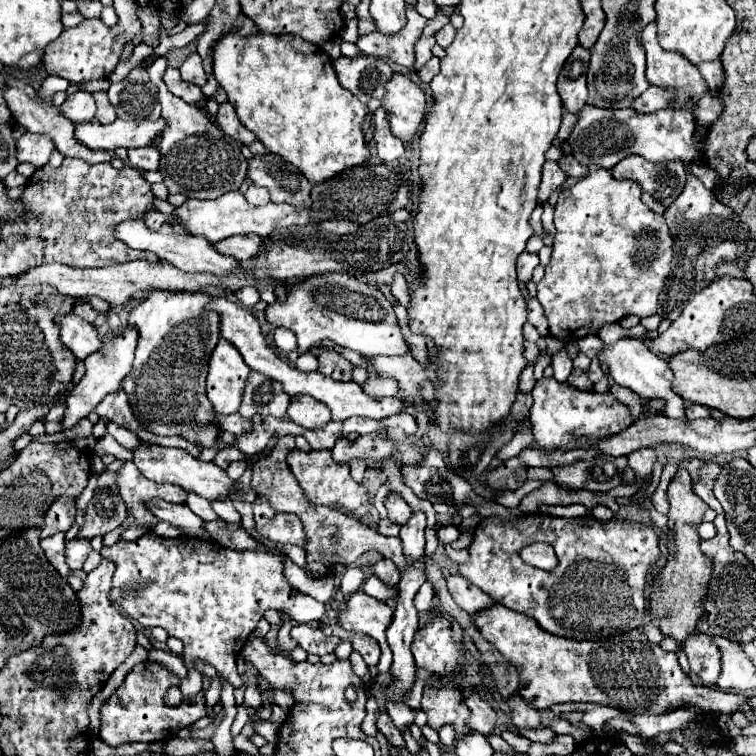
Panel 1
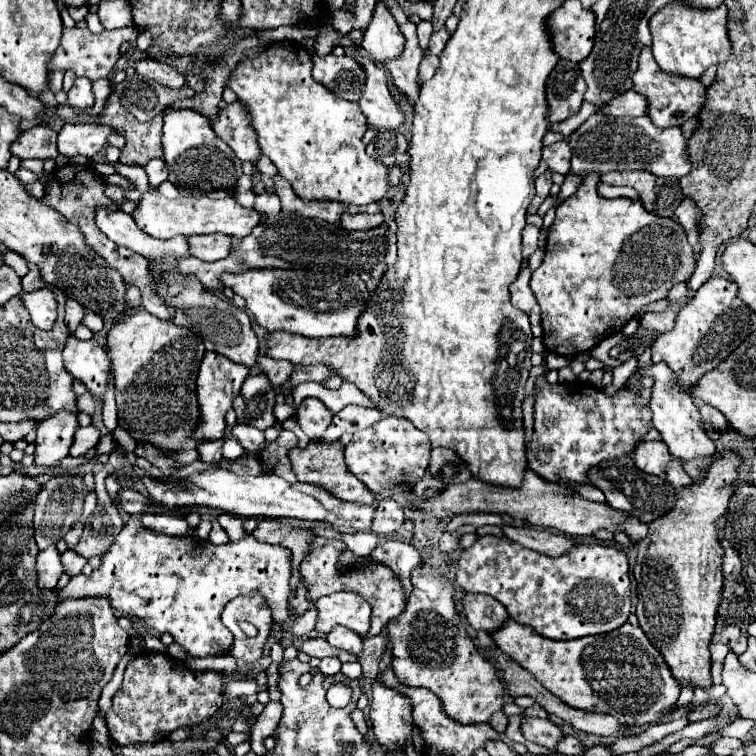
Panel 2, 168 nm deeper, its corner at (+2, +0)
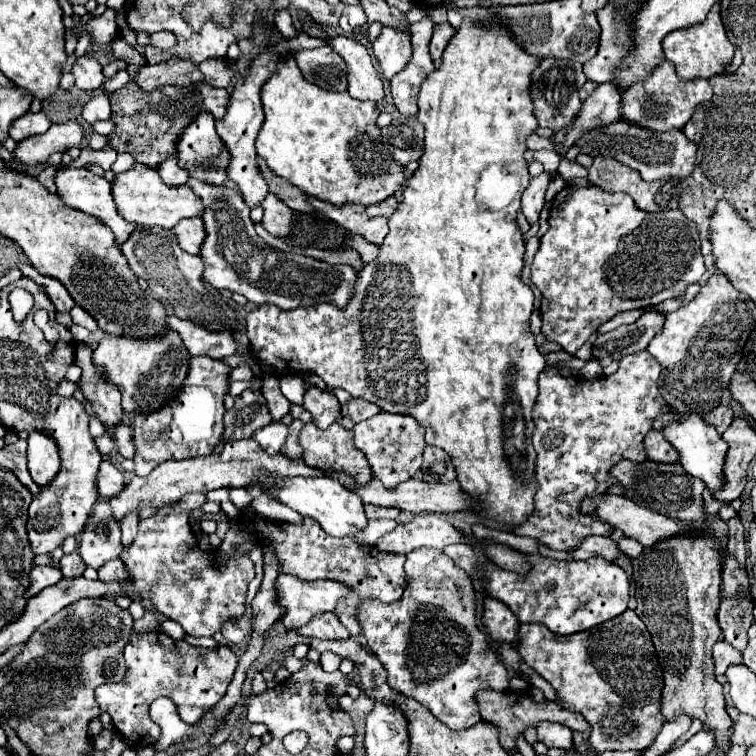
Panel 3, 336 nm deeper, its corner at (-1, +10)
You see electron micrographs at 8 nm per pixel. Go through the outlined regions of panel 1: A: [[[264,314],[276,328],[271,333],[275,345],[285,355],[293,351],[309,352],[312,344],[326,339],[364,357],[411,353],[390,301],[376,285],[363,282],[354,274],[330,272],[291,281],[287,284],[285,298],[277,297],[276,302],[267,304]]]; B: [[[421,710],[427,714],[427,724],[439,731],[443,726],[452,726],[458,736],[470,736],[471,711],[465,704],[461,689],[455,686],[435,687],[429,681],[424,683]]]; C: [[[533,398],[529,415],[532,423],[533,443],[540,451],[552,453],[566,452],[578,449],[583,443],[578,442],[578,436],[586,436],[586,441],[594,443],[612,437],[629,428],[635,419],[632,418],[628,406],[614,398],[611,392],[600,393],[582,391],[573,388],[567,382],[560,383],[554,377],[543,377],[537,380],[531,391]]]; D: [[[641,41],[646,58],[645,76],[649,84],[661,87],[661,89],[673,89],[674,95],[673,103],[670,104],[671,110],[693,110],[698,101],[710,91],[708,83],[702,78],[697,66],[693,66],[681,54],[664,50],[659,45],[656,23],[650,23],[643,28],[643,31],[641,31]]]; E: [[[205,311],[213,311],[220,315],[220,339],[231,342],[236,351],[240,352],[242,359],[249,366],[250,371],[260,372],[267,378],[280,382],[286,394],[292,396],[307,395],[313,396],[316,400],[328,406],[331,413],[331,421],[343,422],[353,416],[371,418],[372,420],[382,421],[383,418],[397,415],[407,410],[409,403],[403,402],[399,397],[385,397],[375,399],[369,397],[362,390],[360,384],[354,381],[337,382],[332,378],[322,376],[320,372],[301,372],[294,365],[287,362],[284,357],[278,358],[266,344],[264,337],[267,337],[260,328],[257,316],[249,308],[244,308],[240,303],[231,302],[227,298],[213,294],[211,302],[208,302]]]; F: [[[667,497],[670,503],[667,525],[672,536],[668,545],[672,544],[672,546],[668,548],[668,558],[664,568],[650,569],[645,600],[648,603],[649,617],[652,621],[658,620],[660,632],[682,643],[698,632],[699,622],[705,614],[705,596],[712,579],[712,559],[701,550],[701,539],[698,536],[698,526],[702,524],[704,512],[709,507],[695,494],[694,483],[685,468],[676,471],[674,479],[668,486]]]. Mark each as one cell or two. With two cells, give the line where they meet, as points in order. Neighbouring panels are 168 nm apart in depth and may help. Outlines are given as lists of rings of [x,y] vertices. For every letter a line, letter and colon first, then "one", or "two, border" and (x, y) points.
A: two, border (276, 328), (286, 327), (295, 335), (297, 350)
B: one
C: one
D: one
E: one
F: one

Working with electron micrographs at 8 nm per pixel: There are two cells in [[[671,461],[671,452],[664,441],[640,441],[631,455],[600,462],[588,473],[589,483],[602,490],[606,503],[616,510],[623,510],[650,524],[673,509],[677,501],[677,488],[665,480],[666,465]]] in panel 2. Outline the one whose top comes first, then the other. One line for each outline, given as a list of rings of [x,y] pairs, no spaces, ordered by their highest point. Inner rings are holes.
[[[640,441],[631,453],[638,470],[651,475],[664,475],[666,465],[671,461],[671,452],[664,441]]]
[[[631,455],[600,462],[589,471],[588,477],[592,486],[602,490],[608,505],[633,514],[643,524],[650,524],[668,513],[677,501],[677,488],[670,486],[664,475],[656,476],[638,470]]]

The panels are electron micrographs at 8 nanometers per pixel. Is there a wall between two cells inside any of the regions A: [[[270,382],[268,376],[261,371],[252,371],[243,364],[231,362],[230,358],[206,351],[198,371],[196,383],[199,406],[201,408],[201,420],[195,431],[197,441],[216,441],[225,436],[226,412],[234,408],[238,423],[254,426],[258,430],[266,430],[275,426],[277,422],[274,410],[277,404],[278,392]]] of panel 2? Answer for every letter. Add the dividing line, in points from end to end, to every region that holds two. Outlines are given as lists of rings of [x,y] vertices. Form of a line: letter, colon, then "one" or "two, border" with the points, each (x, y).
A: two, border (252, 372), (242, 383), (232, 402), (233, 406)

